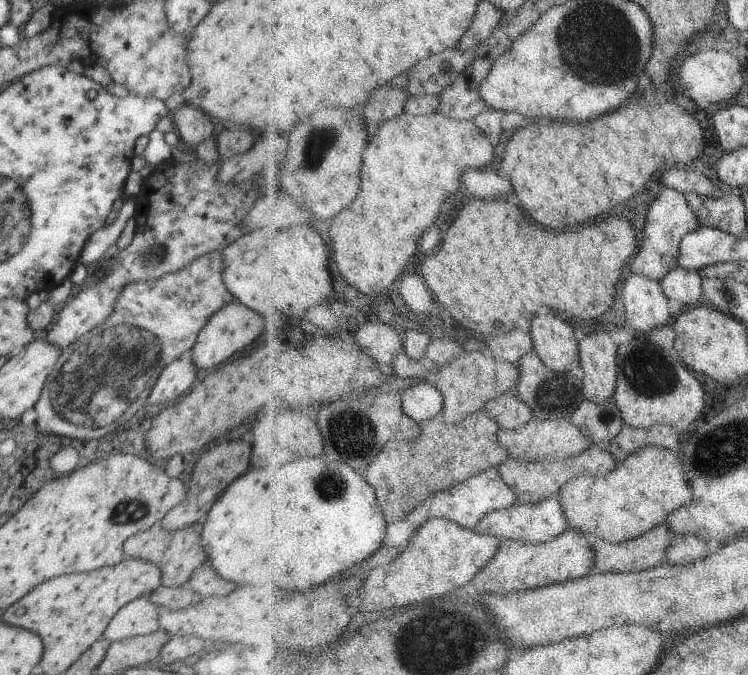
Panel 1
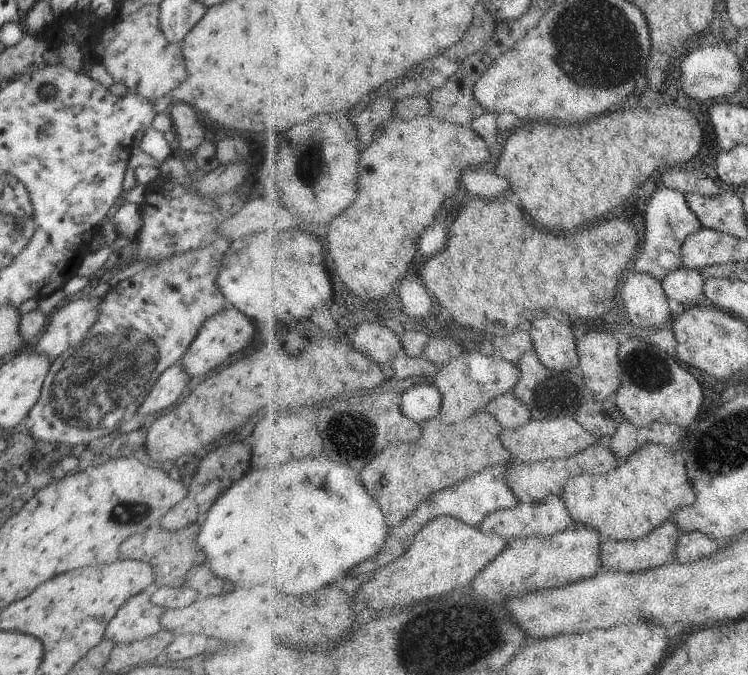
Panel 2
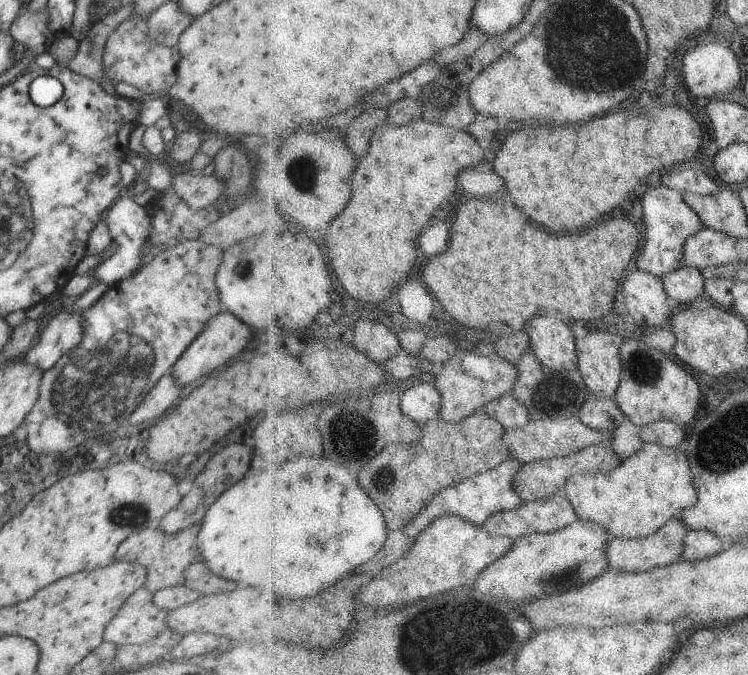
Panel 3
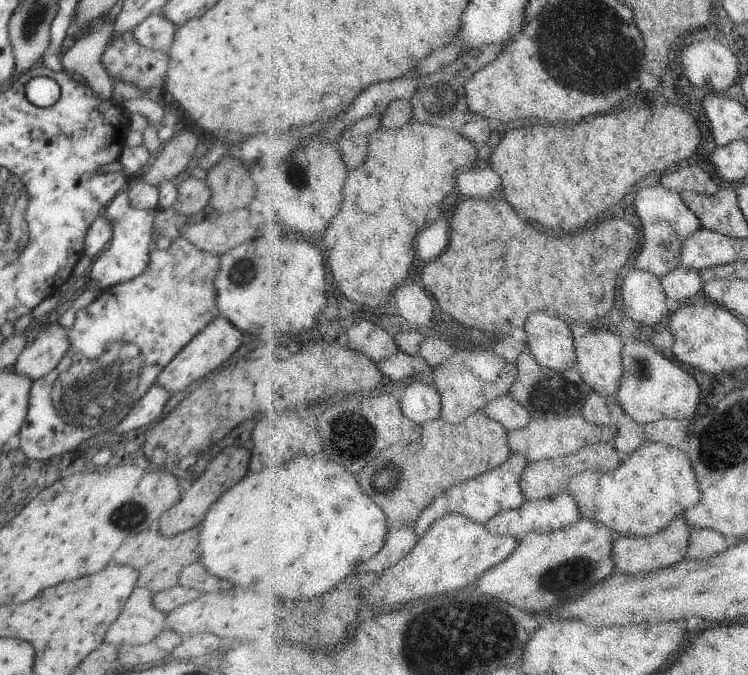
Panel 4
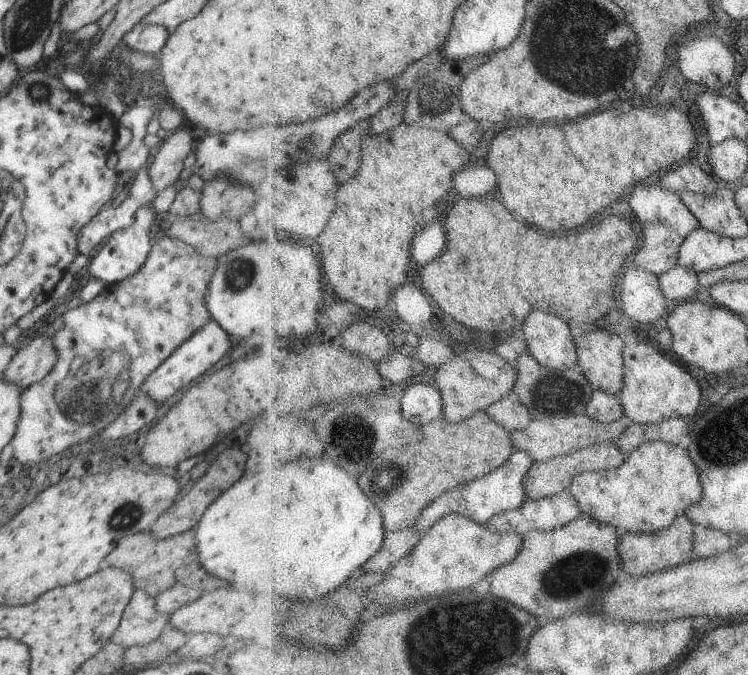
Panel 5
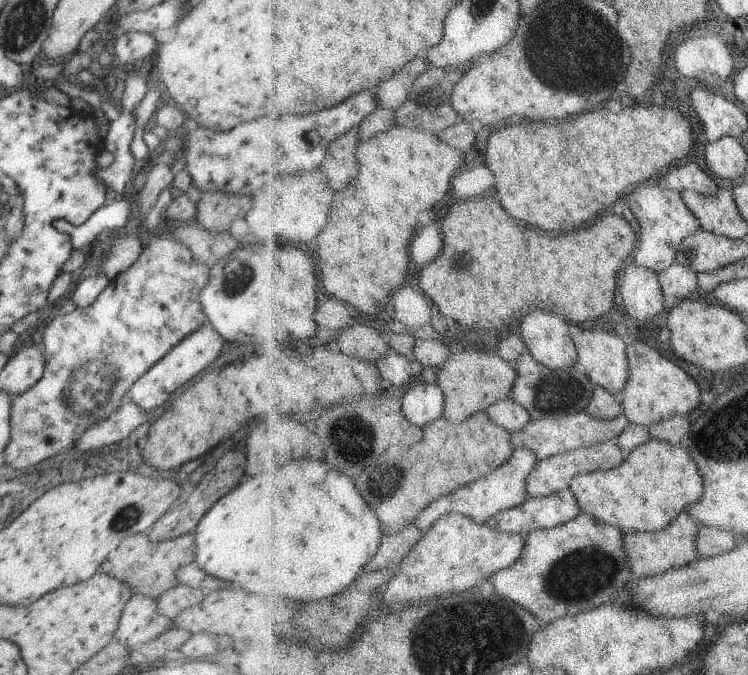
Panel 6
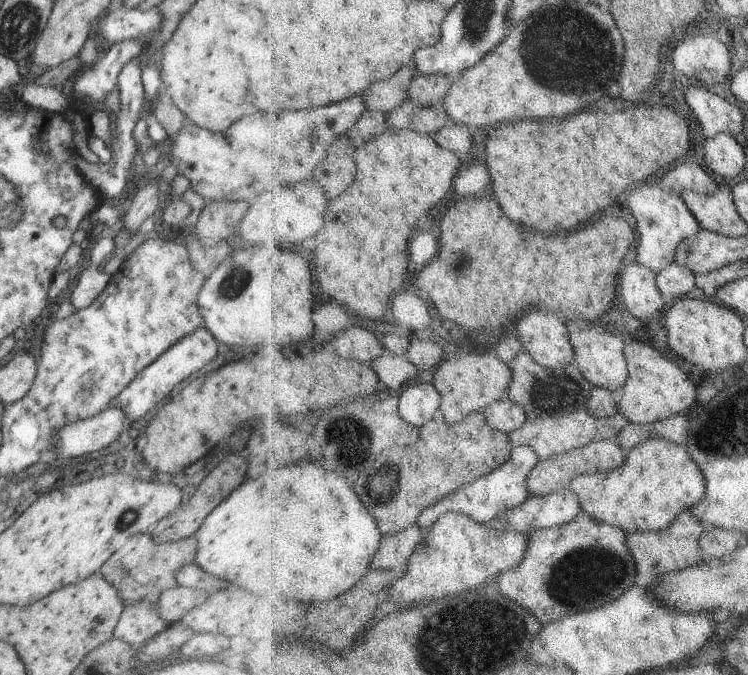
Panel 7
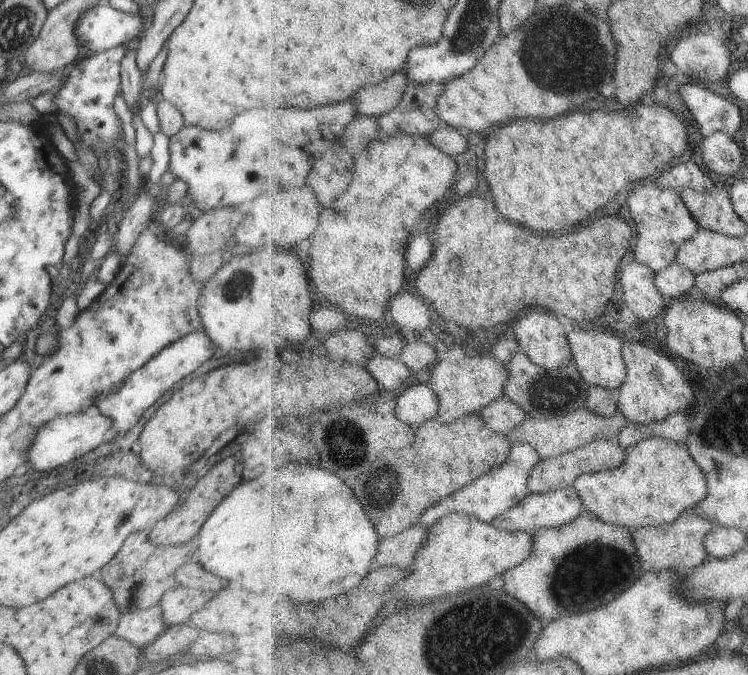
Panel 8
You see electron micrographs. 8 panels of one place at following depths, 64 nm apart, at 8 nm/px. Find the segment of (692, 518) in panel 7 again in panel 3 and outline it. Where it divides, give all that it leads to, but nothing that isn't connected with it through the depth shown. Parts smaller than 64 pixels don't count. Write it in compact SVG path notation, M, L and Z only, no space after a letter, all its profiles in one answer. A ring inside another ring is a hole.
M677 517L658 533L642 539L612 538L609 544L609 558L612 568L626 573L648 573L661 567L668 567L681 561L686 551L686 542L691 534L684 518Z

